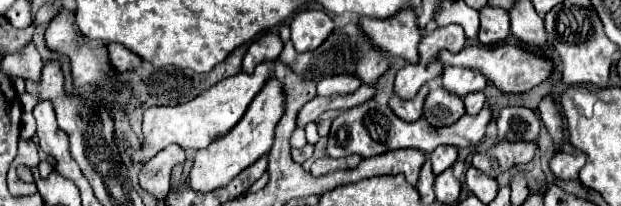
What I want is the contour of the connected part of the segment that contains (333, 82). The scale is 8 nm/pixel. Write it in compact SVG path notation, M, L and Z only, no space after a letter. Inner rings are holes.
M335 74L321 78L317 84L317 94L319 96L329 96L329 94L351 94L355 88L361 86L359 76L355 74Z

